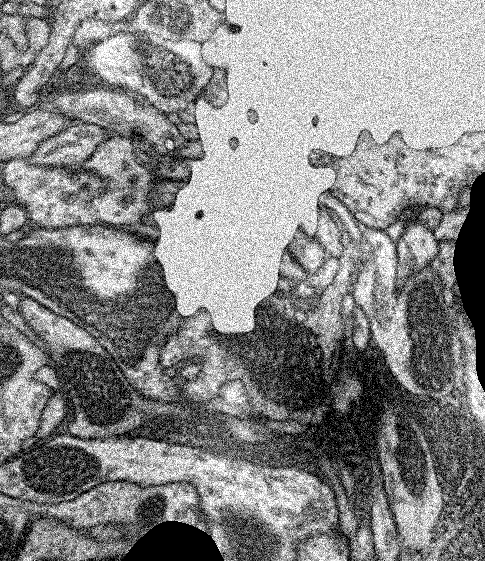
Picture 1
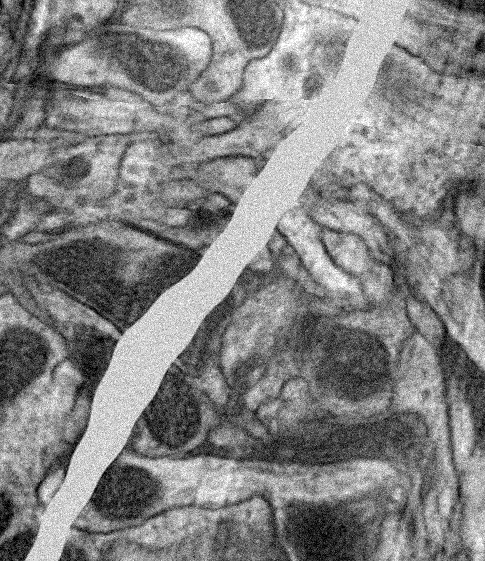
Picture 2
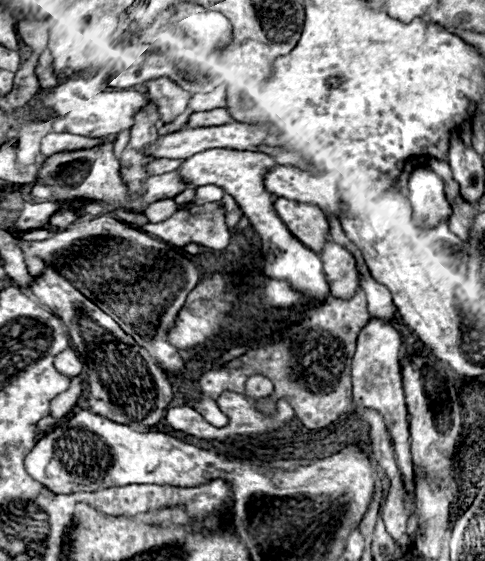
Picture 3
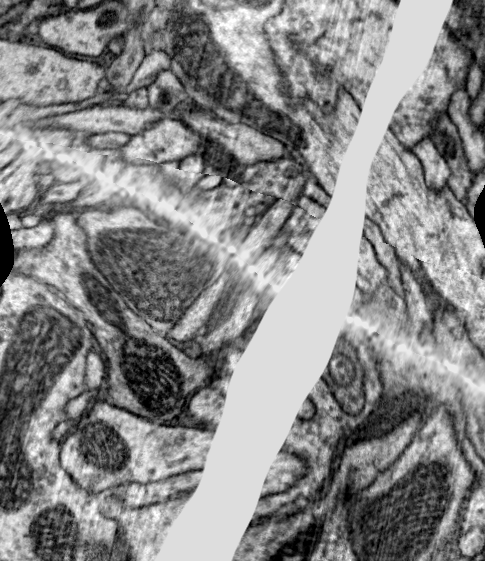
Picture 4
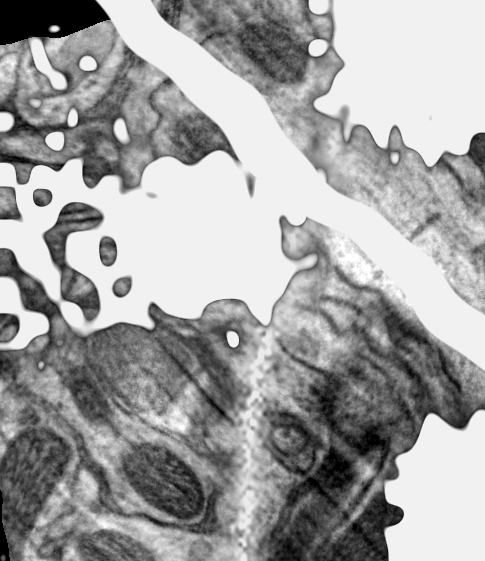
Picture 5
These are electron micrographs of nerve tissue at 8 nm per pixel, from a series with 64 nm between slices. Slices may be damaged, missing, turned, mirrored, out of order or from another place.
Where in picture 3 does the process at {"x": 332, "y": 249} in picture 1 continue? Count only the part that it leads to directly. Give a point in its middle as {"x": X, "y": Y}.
{"x": 288, "y": 181}

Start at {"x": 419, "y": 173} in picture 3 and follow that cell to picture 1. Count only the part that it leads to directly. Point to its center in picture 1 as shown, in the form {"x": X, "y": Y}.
{"x": 416, "y": 249}

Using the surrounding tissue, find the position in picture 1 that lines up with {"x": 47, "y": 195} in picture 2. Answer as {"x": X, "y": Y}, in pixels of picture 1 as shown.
{"x": 19, "y": 186}

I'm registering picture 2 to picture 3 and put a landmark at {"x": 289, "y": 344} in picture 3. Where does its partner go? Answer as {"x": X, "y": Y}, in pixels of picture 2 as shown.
{"x": 327, "y": 346}

